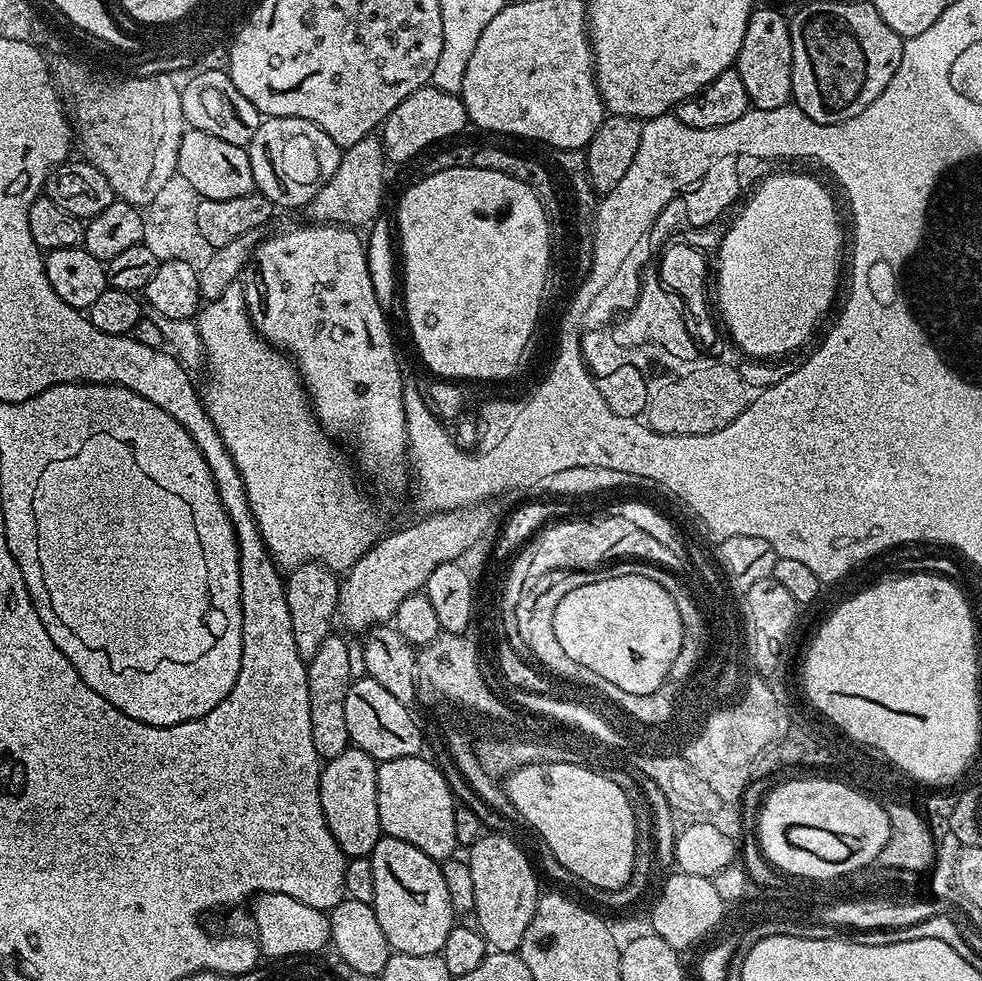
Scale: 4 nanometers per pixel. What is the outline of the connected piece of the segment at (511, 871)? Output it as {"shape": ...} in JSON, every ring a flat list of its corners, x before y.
{"shape":[[481,834,467,852,466,859,474,881,474,917,478,931,489,949,516,952,542,895,536,872,527,854,508,836]]}

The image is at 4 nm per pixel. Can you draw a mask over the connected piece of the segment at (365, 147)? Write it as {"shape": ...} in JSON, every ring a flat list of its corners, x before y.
{"shape":[[373,134,362,138,362,142,354,142,354,146,343,149,340,153,338,170,314,194,314,198,306,205,307,219,312,222,338,224,353,230,359,229,359,224,371,225,380,212,380,203,384,200,384,142,379,135]]}

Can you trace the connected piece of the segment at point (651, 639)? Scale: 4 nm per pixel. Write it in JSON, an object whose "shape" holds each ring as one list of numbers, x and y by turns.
{"shape":[[633,574,578,586,578,590,570,590,570,594,558,602,553,622,558,646,562,646,569,661,582,662,595,673,602,674,607,681,614,682,615,691,624,696,650,695,658,691,669,679,668,671,672,663,681,659,683,624,678,614,678,605,674,598,670,598,670,594,666,594,666,590,662,590,662,586,658,586,658,582,650,578]]}

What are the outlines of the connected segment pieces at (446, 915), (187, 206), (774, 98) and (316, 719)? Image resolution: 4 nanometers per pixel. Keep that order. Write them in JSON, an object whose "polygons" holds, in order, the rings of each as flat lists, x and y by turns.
{"polygons":[[[381,835,370,857,374,866,374,898,371,906,376,912,378,926,386,934,386,942,393,953,414,954,415,956,434,956,439,954,446,942,446,934,454,927,454,913,450,906,450,894,446,894,446,881,437,861,431,860,418,846,402,842,393,836]],[[177,174,170,178,170,182,166,182,166,186,162,186,162,190,158,190,154,202,150,202,143,209,142,242,153,252,154,258,186,262,194,266,194,270,199,273,202,266,210,263,213,248,198,231,198,202,201,198,194,186,190,186,186,178]],[[753,7,748,15,746,38,735,62,735,70,746,86,748,103,758,110,778,110,792,100,792,43,788,29,789,17,774,8]],[[333,634,318,646,318,654,307,661,308,697,310,698,310,738,314,738,314,750,321,761,338,758,350,747,346,730,346,694,354,679,352,656,348,644,339,634]]]}

